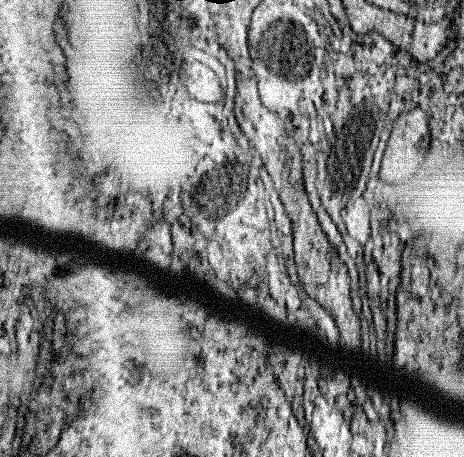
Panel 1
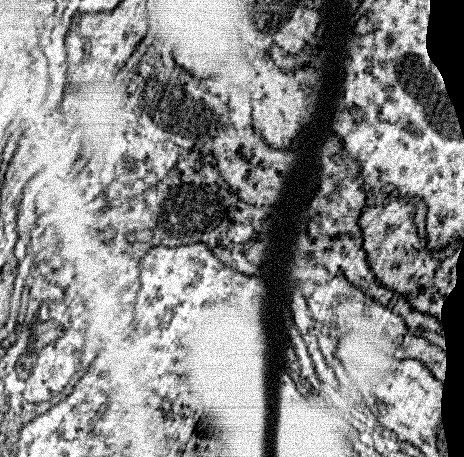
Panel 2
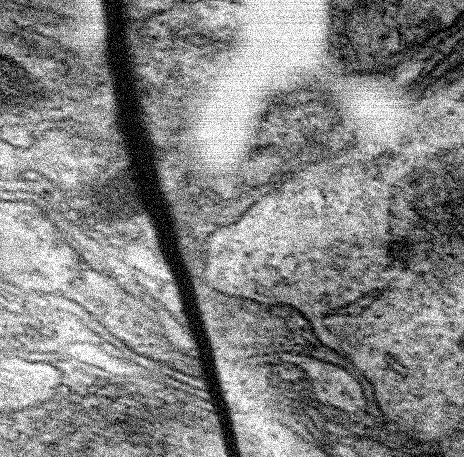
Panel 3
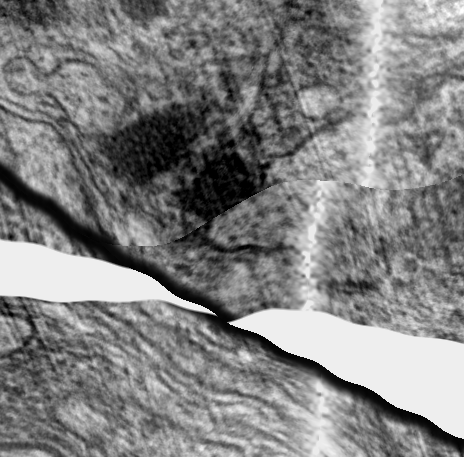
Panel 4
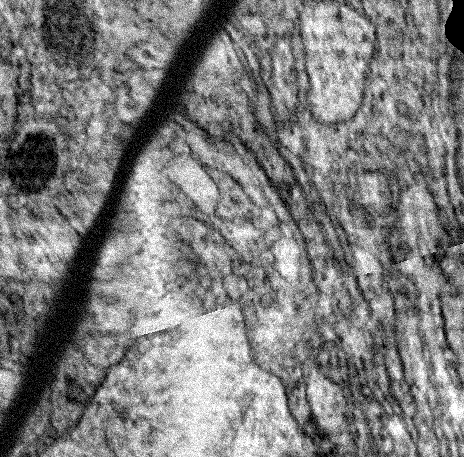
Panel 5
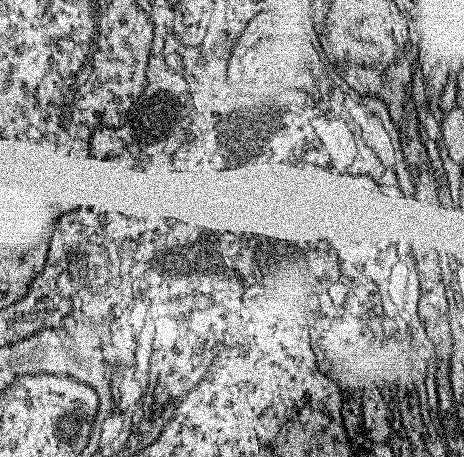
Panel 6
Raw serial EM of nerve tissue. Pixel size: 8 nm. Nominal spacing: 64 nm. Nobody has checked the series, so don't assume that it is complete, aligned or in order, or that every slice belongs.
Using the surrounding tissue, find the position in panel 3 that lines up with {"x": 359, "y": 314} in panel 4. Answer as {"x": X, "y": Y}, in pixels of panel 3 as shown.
{"x": 379, "y": 321}

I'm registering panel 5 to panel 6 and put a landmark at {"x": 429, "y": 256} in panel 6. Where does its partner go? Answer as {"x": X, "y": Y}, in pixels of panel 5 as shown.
{"x": 317, "y": 234}

